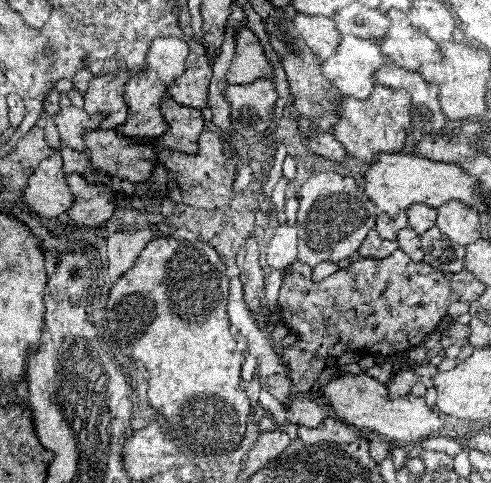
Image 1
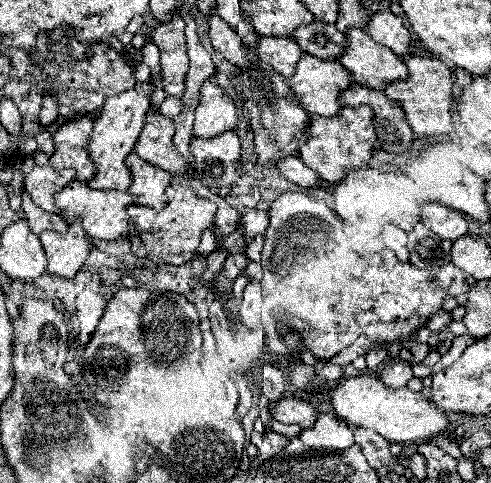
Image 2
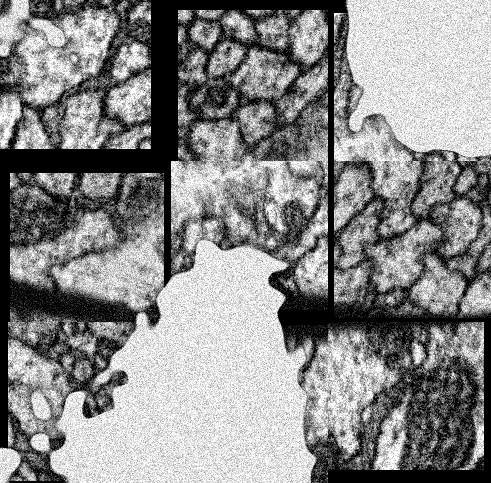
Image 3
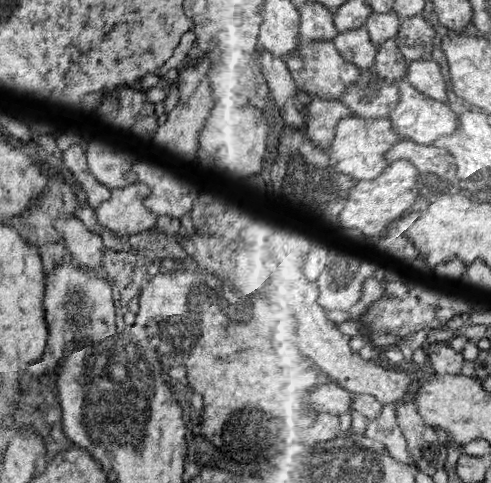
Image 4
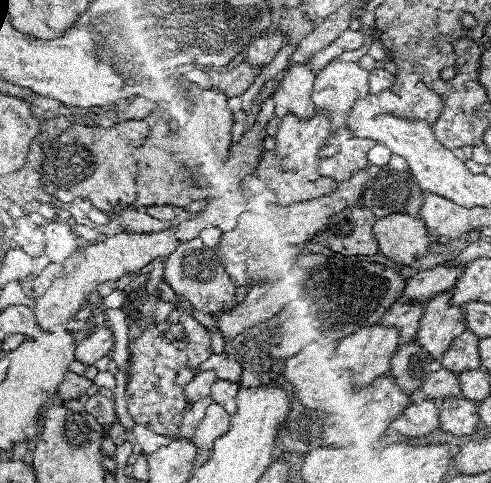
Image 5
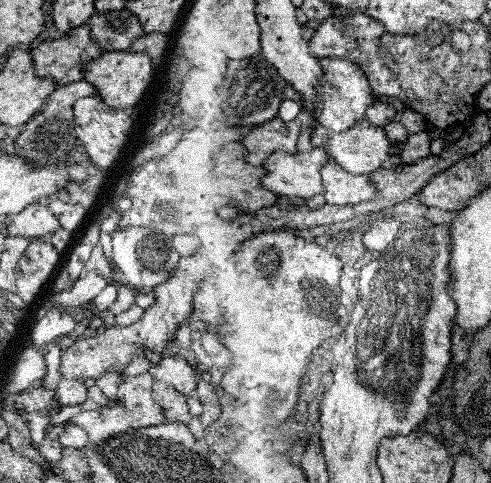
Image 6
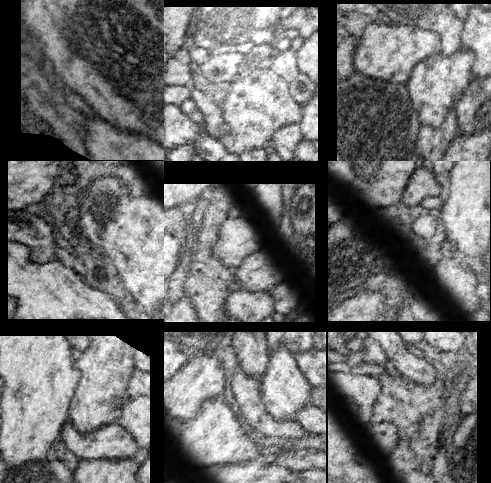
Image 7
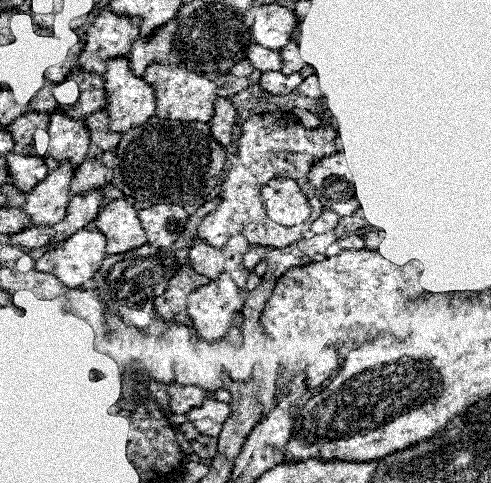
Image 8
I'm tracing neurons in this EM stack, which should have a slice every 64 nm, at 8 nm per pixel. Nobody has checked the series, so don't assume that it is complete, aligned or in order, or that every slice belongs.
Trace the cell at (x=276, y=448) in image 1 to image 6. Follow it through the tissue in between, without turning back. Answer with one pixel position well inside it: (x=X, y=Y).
(x=173, y=404)

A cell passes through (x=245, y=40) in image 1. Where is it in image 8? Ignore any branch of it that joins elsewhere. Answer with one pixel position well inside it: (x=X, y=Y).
(x=120, y=222)

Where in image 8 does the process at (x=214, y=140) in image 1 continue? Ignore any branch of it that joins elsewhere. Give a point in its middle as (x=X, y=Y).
(x=210, y=262)

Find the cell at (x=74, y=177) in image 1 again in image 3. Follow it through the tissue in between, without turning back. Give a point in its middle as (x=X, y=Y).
(x=440, y=295)

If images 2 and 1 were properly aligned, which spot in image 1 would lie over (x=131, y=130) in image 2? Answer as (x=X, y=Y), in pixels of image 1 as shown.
(x=170, y=75)

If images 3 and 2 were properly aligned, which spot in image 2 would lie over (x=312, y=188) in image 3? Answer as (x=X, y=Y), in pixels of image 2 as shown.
(x=198, y=147)

